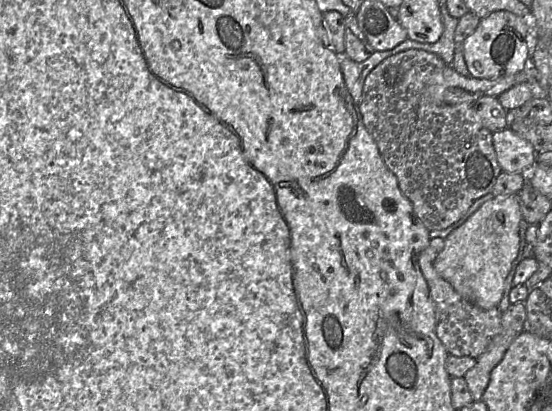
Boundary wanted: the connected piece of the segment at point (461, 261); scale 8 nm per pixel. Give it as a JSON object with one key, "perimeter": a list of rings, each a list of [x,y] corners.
{"perimeter":[[[508,195],[508,196],[496,196],[491,200],[483,203],[474,214],[472,214],[462,225],[452,231],[445,239],[444,248],[439,253],[435,260],[436,271],[448,282],[450,282],[455,290],[463,296],[465,299],[471,301],[482,309],[497,308],[504,294],[505,280],[511,270],[513,262],[517,258],[519,252],[520,236],[519,236],[519,222],[522,219],[519,195]]]}

